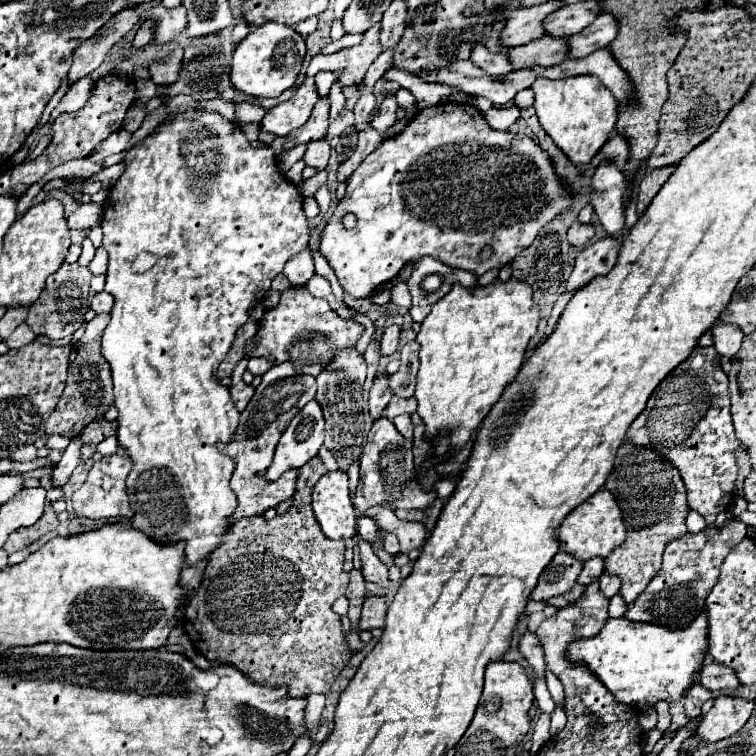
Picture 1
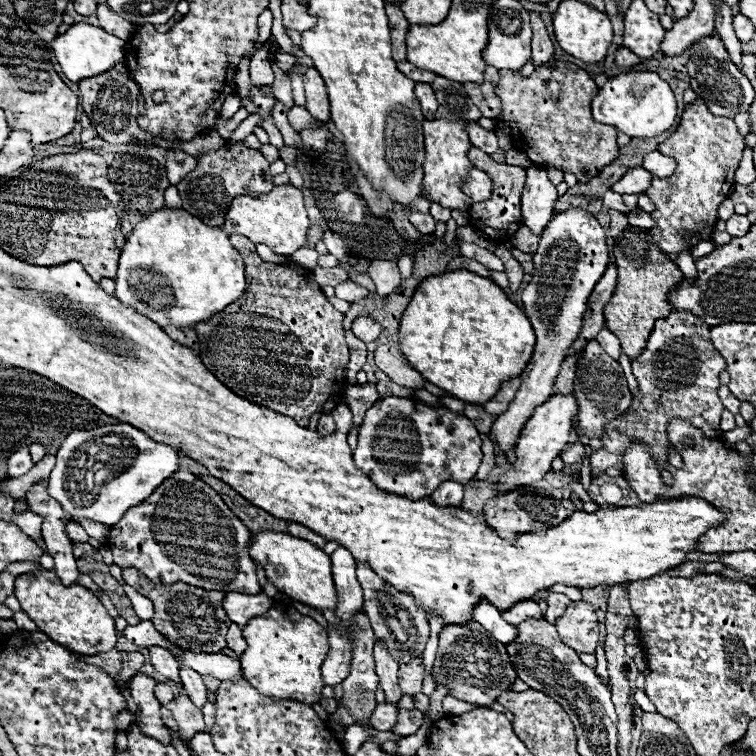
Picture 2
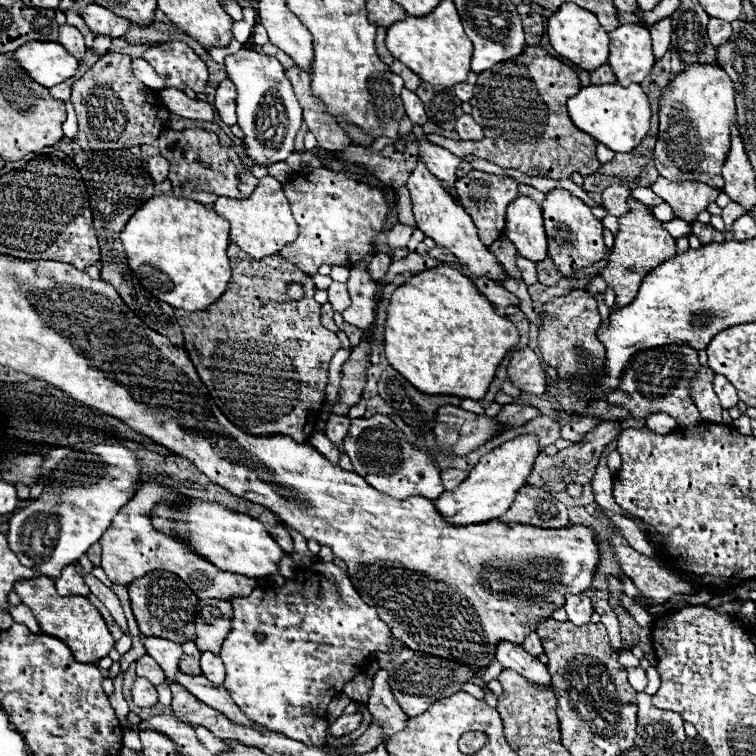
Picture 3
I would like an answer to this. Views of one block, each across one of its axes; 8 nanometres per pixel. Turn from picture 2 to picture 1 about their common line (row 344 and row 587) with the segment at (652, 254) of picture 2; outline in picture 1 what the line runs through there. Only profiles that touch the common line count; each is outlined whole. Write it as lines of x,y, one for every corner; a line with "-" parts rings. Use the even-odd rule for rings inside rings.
628,440
618,448
614,470
604,488
616,498
626,526
626,540
606,556
604,570
620,576
620,592
626,604
632,604
660,570
668,540
686,534
686,514
690,510
686,504
686,488
678,468
670,460
664,460
664,456
652,448
636,448
636,444
628,444

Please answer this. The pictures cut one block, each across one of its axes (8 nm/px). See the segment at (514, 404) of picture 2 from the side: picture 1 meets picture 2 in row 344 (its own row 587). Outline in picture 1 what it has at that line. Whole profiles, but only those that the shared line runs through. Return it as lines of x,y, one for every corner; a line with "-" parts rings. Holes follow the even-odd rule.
560,550
552,562
544,568
544,572
538,578
538,584
532,592
532,600
548,600
552,596
558,596
566,590
570,590
576,584
578,574
582,572
582,562
576,560
574,556
566,554
564,550

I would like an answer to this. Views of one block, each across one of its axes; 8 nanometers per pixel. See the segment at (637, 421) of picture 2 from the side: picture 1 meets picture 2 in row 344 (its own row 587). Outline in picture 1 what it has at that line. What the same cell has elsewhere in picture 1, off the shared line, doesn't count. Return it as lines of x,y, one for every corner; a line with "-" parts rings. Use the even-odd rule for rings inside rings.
730,518
722,526
710,524
704,532
688,532
682,538
672,540
664,550
664,564
660,572
652,578
646,590
632,604
628,604
624,616
632,622
660,624
664,628
686,628
704,610
704,600
720,576
720,564
744,538
746,524
738,518

